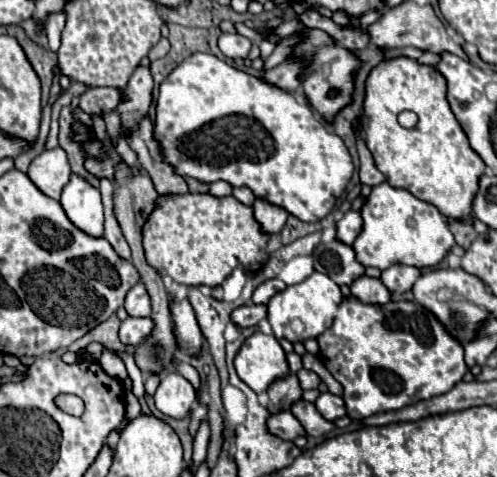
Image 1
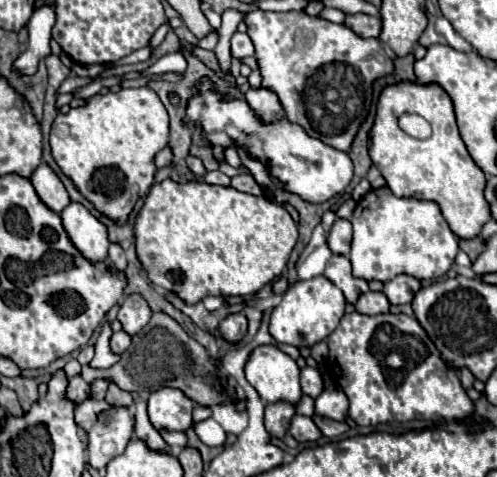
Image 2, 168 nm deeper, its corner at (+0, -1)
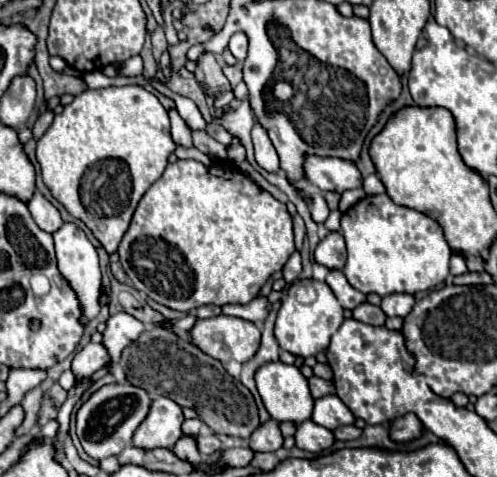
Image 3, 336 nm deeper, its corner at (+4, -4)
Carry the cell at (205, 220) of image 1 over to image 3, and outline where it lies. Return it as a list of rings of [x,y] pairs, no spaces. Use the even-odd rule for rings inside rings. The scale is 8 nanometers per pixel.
[[[187,159],[169,163],[165,173],[141,197],[117,253],[129,281],[139,293],[169,309],[191,311],[201,305],[249,303],[259,295],[267,279],[283,269],[293,251],[293,221],[283,203],[245,177],[233,163],[205,167],[199,161]]]

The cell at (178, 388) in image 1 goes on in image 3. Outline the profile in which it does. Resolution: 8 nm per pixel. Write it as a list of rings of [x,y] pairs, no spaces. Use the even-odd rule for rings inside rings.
[[[155,397],[151,401],[149,415],[143,419],[143,423],[137,427],[133,435],[133,445],[141,449],[171,449],[183,437],[183,421],[183,411],[175,401],[171,401],[169,397]]]

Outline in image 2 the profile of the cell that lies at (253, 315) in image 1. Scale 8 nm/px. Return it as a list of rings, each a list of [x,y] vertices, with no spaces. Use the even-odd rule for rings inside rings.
[[[229,314],[225,320],[219,322],[217,332],[227,340],[227,342],[241,342],[247,334],[247,318],[245,314]]]

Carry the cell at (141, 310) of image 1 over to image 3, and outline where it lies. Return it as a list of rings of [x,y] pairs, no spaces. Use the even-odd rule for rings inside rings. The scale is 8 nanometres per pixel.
[[[121,311],[107,319],[107,329],[103,331],[103,345],[109,349],[111,359],[117,361],[121,349],[133,343],[141,333],[143,333],[143,323],[133,315]]]

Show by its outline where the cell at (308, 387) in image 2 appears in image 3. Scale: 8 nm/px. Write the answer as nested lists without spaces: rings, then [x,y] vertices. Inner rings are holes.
[[[313,375],[309,379],[309,391],[311,391],[313,399],[319,399],[319,397],[325,397],[329,393],[335,393],[335,387],[333,387],[331,381],[323,381],[323,379],[319,379],[319,377]]]

